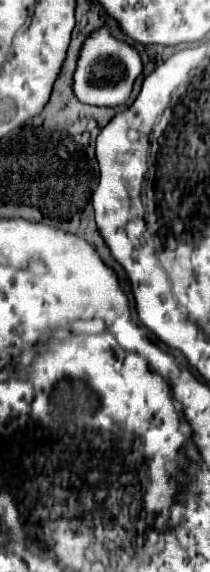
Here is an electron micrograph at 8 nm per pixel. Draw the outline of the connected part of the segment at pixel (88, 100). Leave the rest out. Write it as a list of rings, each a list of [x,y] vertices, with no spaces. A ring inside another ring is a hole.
[[[104,25],[98,31],[92,31],[80,49],[76,71],[72,75],[72,91],[80,103],[96,107],[116,107],[126,103],[132,93],[132,85],[140,73],[142,59],[136,47],[112,37],[110,29]]]

